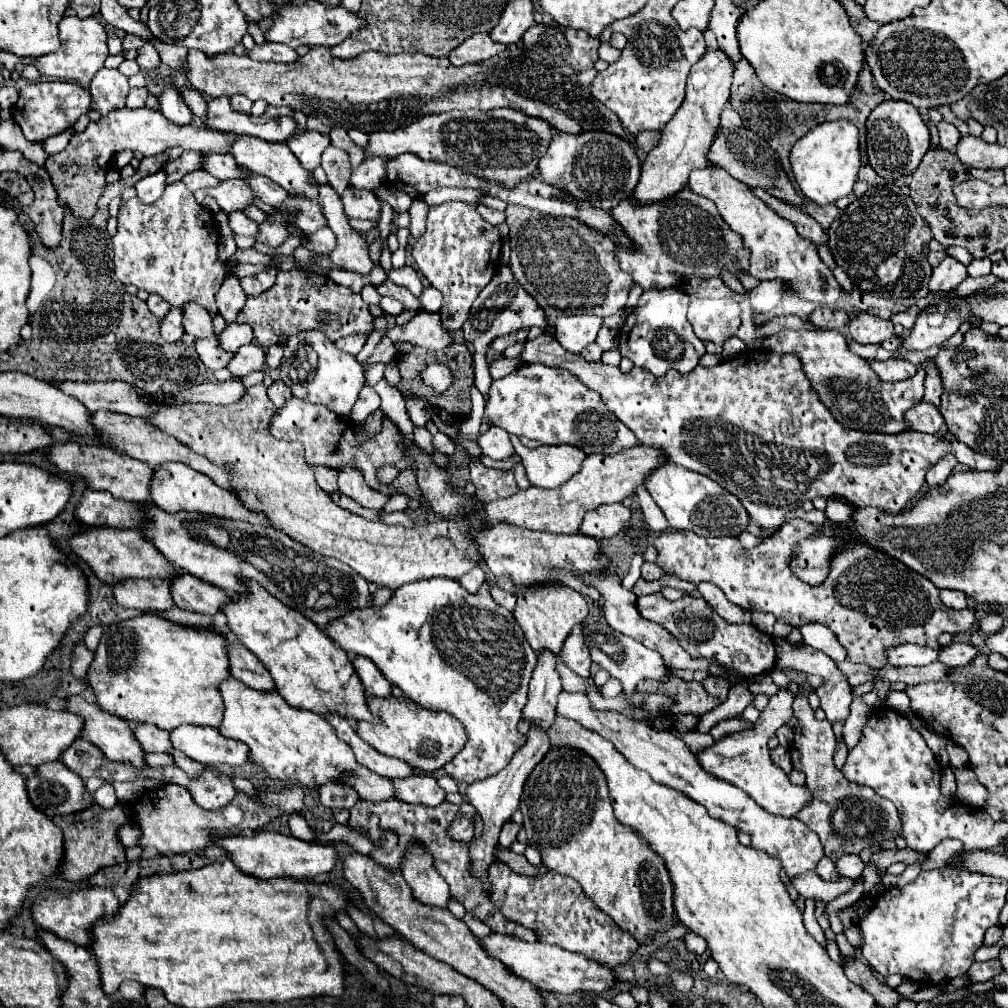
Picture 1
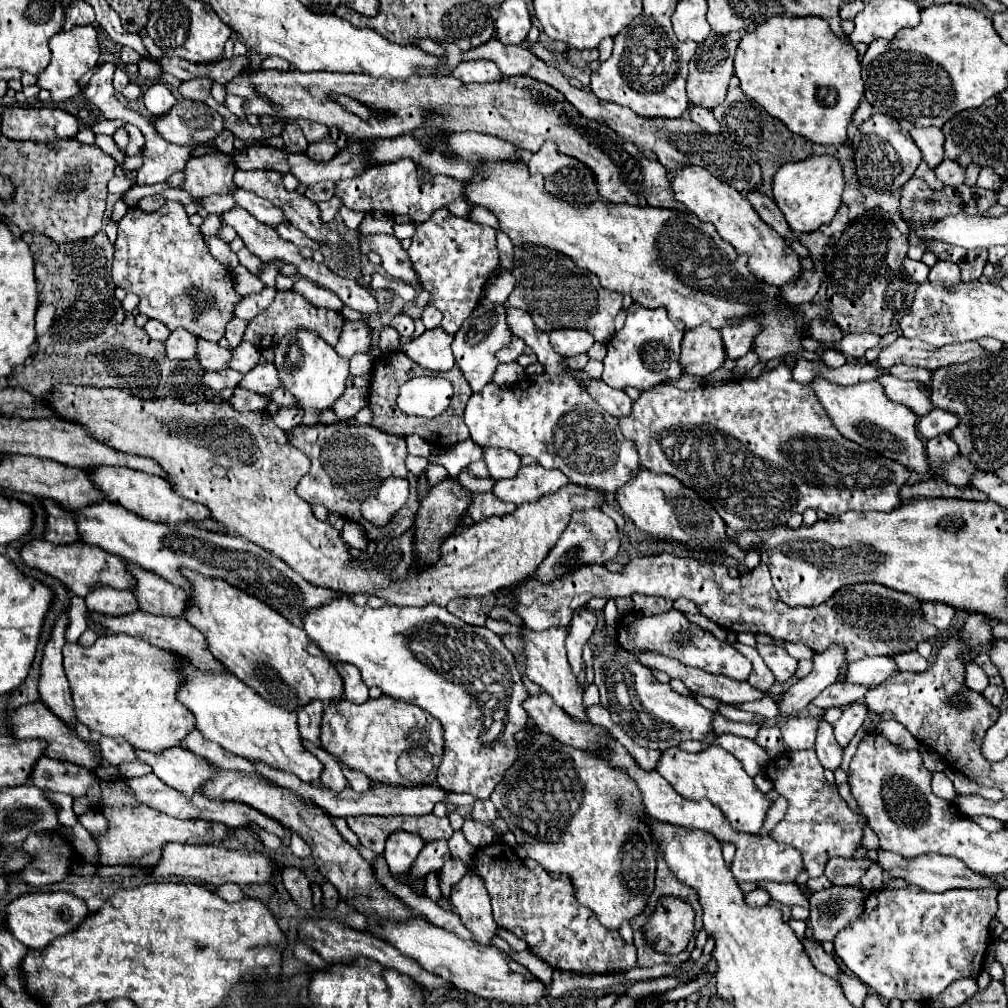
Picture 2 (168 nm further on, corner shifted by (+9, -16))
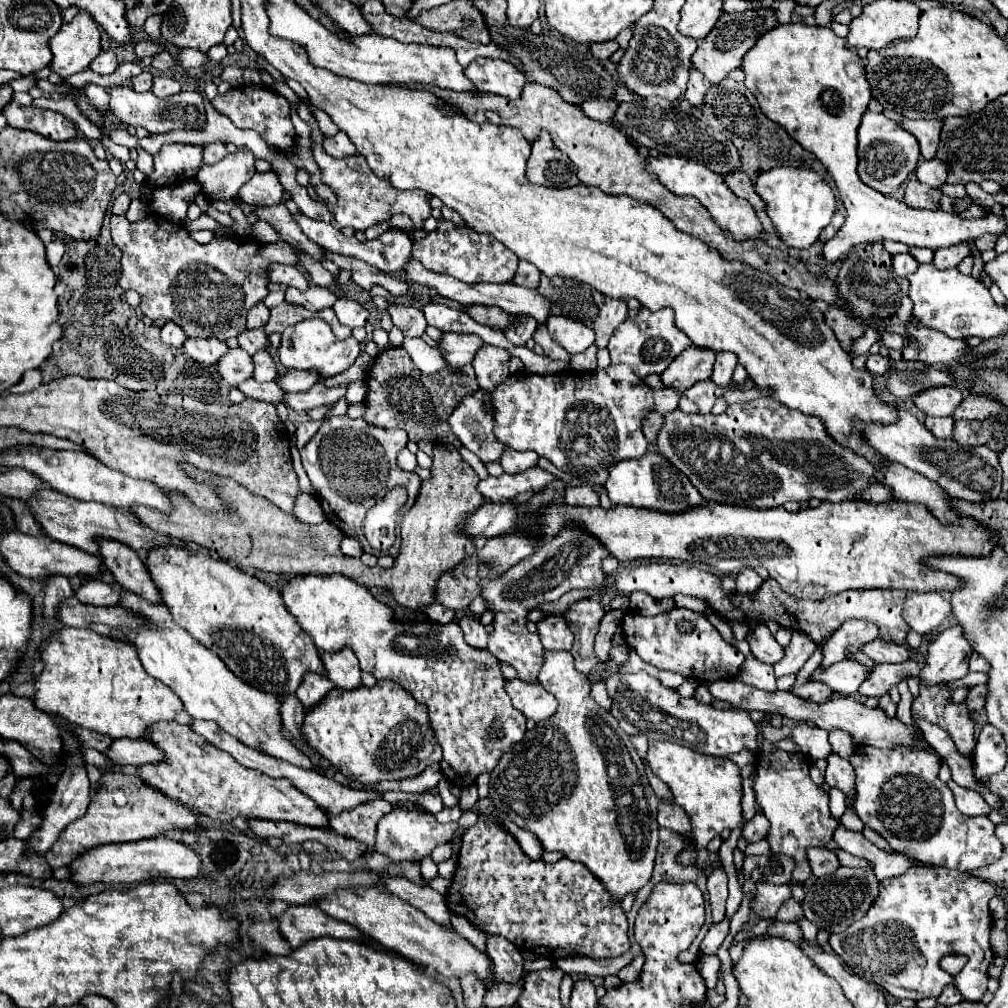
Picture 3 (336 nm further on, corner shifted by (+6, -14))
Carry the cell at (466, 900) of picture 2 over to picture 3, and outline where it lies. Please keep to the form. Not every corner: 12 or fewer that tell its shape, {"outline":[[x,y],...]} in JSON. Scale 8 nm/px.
{"outline":[[486,934],[486,952],[500,982],[516,982],[522,954],[502,936]]}

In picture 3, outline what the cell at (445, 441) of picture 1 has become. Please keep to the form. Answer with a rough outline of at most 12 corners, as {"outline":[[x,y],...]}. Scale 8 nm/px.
{"outline":[[408,448],[398,456],[398,466],[414,470],[416,456]]}

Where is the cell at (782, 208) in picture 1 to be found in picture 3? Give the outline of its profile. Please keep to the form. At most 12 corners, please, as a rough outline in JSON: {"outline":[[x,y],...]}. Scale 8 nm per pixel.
{"outline":[[744,172],[728,174],[726,184],[736,196],[748,200],[756,210],[766,202],[756,194]]}

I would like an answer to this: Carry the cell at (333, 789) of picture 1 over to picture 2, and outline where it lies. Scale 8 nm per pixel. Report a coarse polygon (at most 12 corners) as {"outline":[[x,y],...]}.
{"outline":[[303,740],[323,764],[321,784],[341,792],[349,786],[337,762],[323,748]]}

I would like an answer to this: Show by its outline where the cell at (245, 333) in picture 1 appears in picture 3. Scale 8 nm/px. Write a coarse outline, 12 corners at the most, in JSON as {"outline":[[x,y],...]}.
{"outline":[[266,350],[252,356],[254,378],[272,380],[278,368]]}

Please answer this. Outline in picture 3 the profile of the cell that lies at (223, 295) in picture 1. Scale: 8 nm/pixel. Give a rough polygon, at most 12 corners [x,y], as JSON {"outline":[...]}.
{"outline":[[262,328],[244,330],[238,336],[240,348],[252,356],[266,348]]}

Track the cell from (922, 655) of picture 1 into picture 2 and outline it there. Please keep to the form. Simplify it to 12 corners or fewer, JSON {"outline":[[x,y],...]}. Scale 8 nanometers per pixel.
{"outline":[[887,656],[851,662],[845,682],[875,688],[897,670]]}

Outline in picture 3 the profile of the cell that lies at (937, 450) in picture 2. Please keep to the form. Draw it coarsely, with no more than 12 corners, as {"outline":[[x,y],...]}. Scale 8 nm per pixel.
{"outline":[[926,416],[926,428],[940,440],[954,438],[952,418]]}

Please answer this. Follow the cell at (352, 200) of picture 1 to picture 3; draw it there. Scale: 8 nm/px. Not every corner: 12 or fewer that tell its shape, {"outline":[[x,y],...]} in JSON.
{"outline":[[416,258],[408,282],[434,288],[466,306],[500,306],[546,322],[550,302],[536,290],[506,284],[466,284],[432,272]]}

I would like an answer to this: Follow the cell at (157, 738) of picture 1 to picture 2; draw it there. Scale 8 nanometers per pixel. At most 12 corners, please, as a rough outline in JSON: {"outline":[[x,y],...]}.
{"outline":[[95,736],[107,764],[135,760],[135,748],[125,738]]}

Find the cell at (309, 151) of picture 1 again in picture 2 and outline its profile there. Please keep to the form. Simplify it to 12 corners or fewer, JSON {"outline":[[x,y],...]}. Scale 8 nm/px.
{"outline":[[327,134],[309,144],[307,156],[331,160],[341,148]]}

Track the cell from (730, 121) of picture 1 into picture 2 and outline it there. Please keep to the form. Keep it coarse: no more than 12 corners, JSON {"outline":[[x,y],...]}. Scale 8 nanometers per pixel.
{"outline":[[689,106],[689,118],[709,134],[719,132],[711,110]]}

